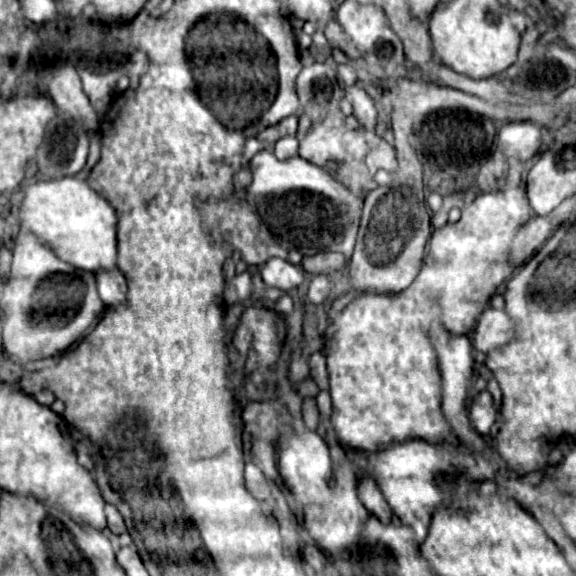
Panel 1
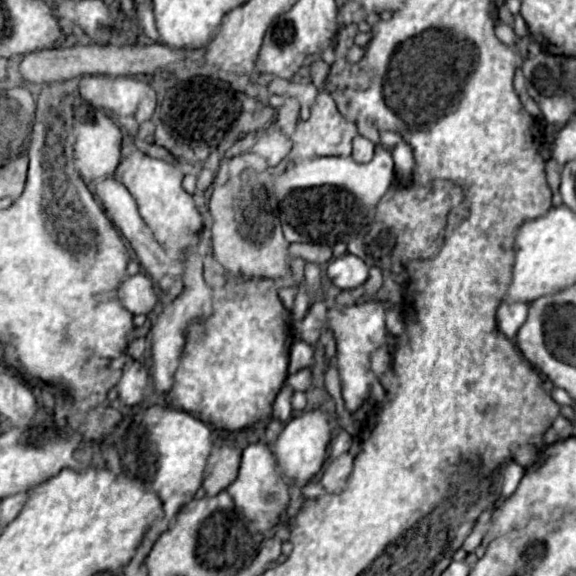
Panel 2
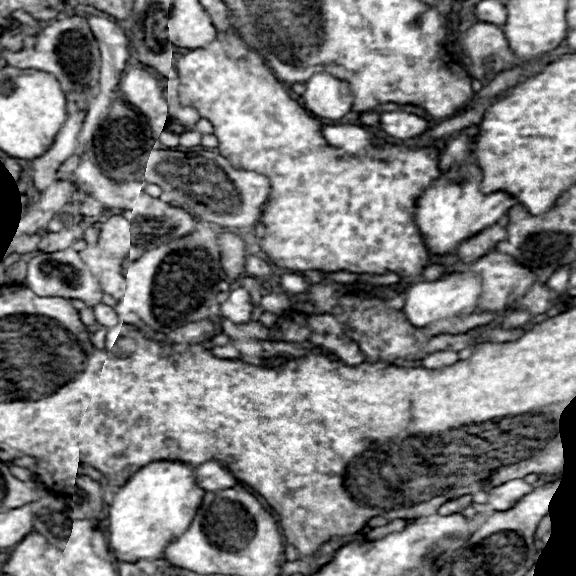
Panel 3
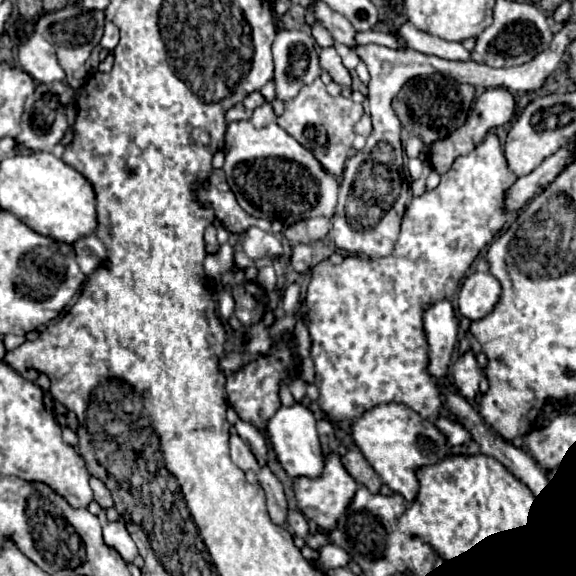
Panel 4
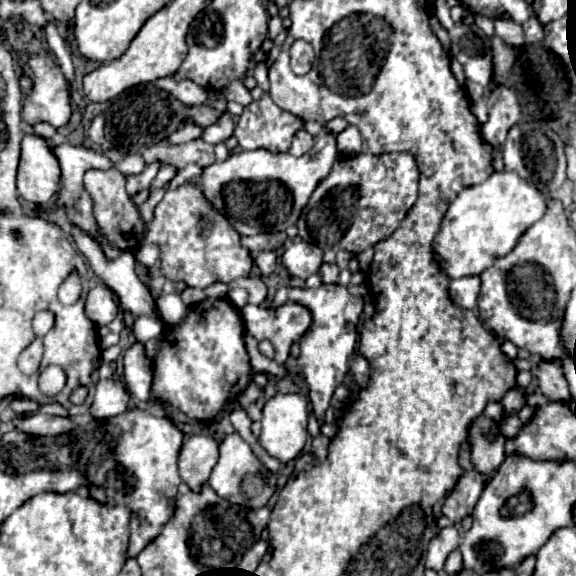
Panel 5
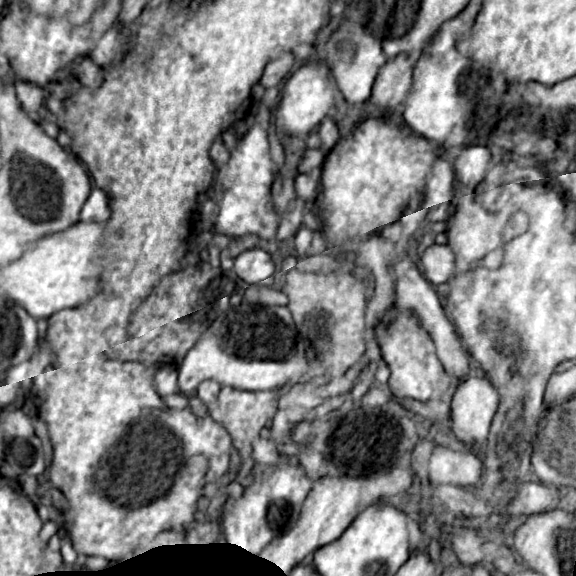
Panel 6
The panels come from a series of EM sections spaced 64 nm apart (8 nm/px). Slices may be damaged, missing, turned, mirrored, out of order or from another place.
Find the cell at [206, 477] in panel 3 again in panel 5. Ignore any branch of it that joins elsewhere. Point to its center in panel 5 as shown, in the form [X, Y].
[464, 291]

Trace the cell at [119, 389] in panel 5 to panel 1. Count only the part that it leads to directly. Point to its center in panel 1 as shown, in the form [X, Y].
[484, 412]

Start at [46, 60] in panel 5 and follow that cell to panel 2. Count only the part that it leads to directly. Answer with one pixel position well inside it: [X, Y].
[120, 97]

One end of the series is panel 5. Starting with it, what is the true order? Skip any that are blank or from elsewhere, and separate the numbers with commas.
5, 6, 2, 1, 4, 3

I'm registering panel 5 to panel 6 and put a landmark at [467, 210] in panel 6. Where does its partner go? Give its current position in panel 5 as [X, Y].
[80, 364]

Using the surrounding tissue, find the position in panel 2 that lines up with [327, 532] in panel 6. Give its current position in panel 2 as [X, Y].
[234, 19]

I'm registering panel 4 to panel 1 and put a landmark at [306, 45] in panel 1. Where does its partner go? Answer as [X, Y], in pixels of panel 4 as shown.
[282, 14]

